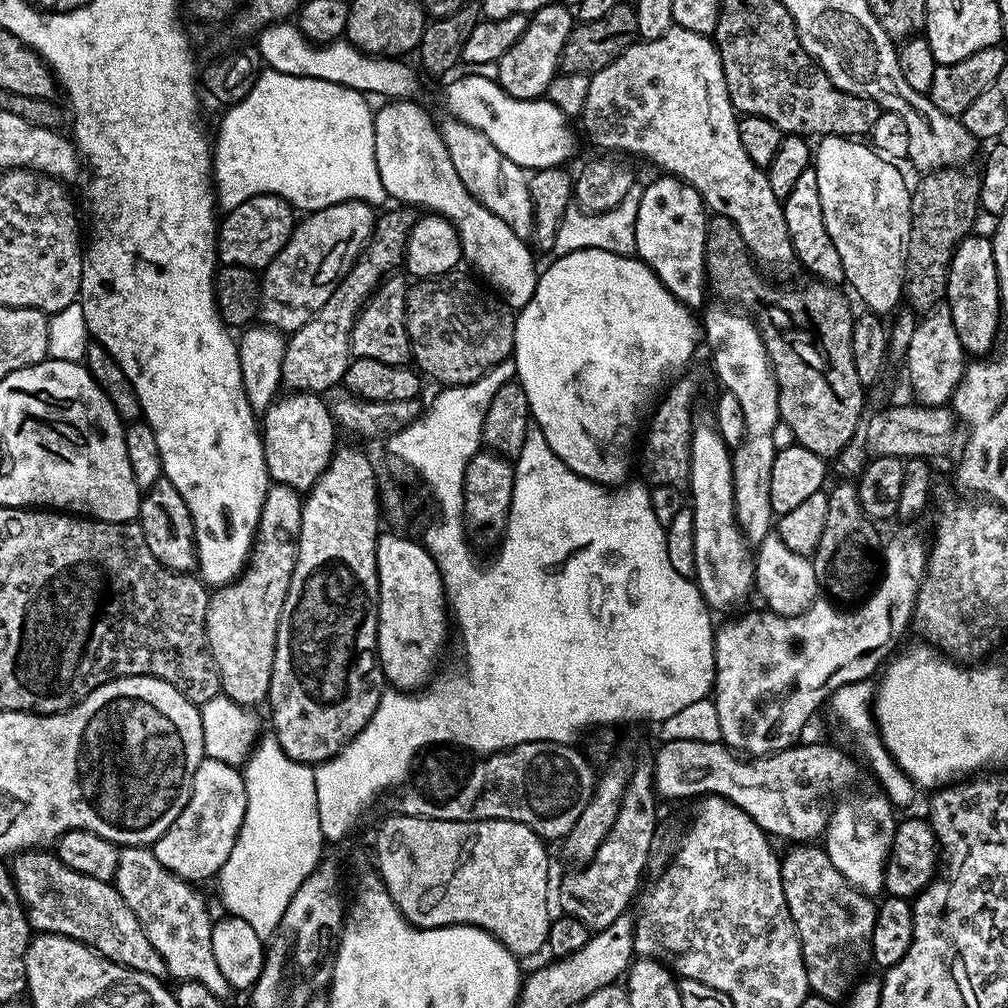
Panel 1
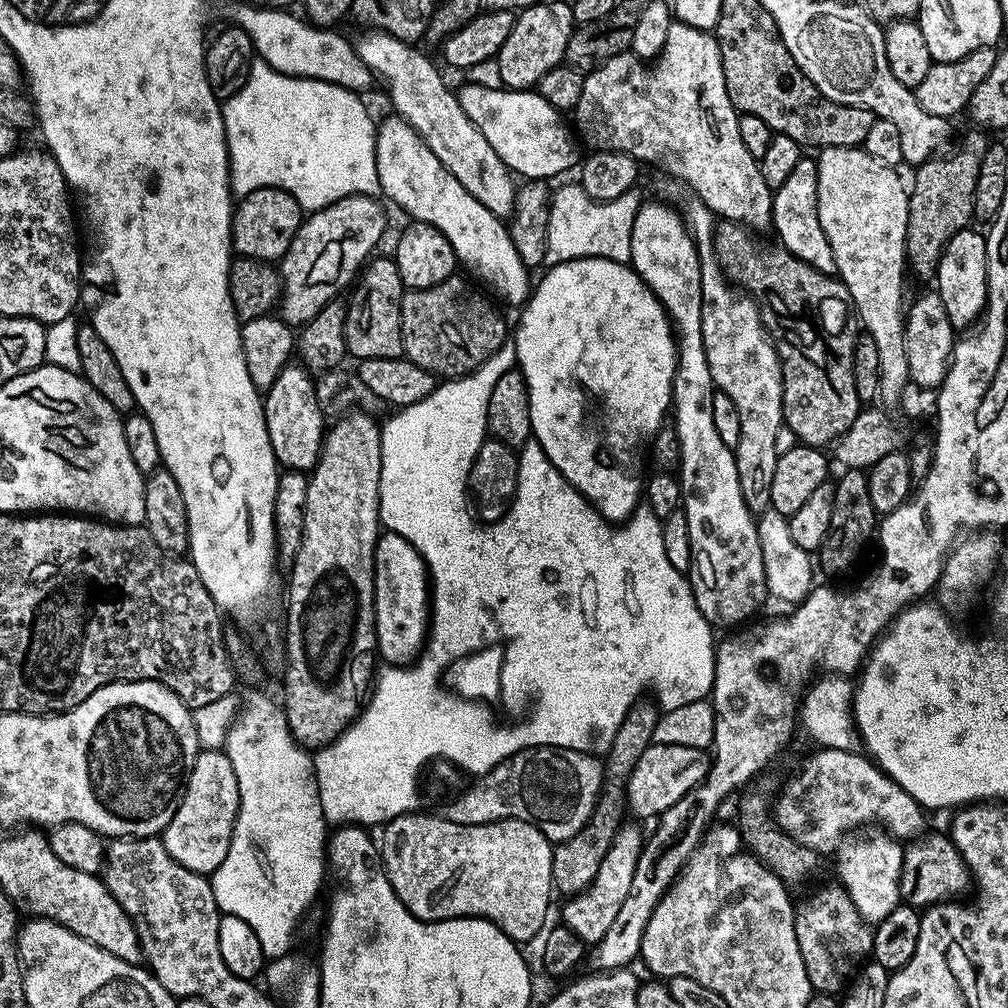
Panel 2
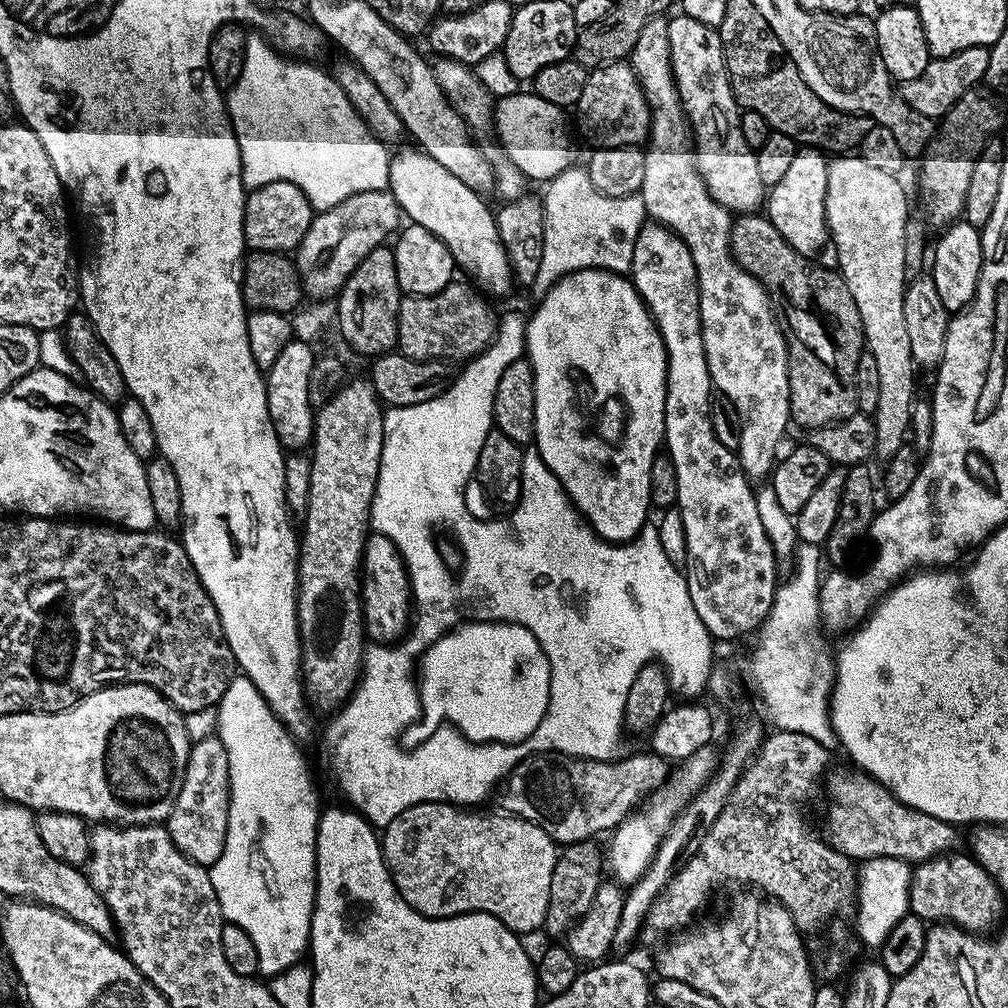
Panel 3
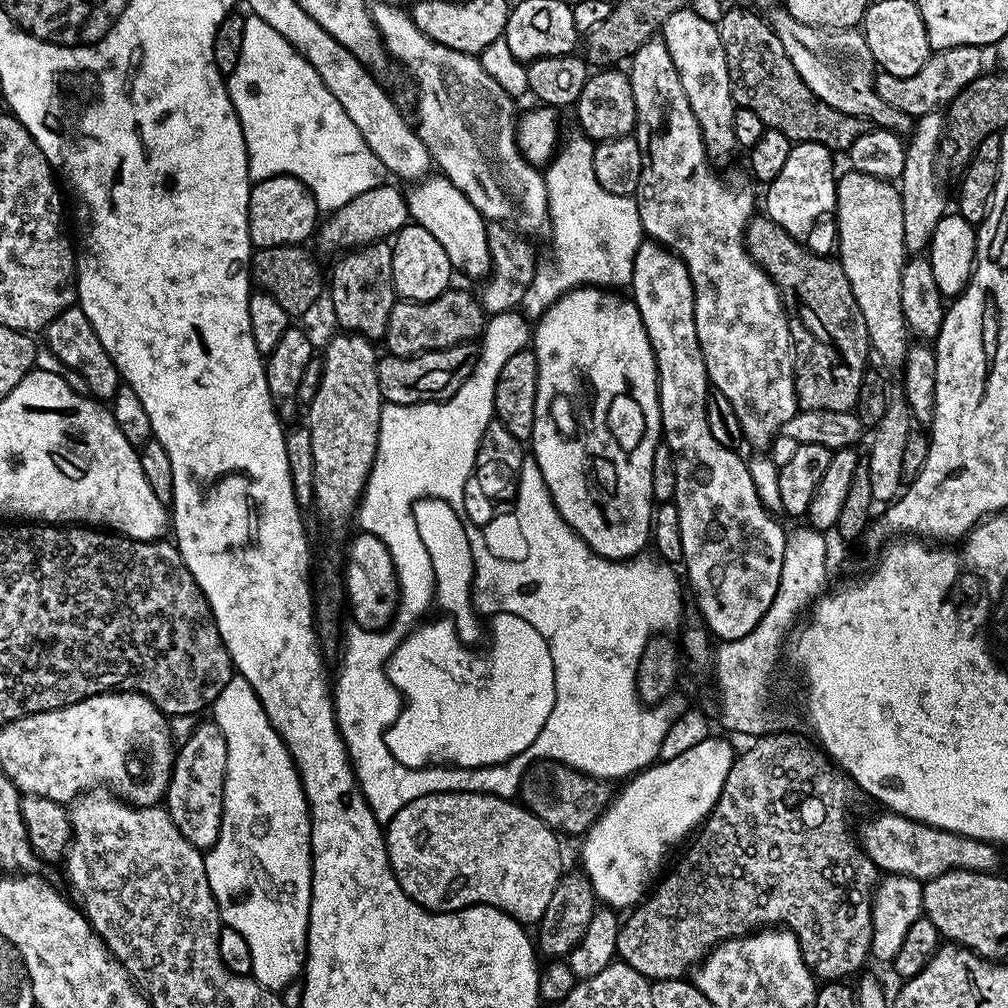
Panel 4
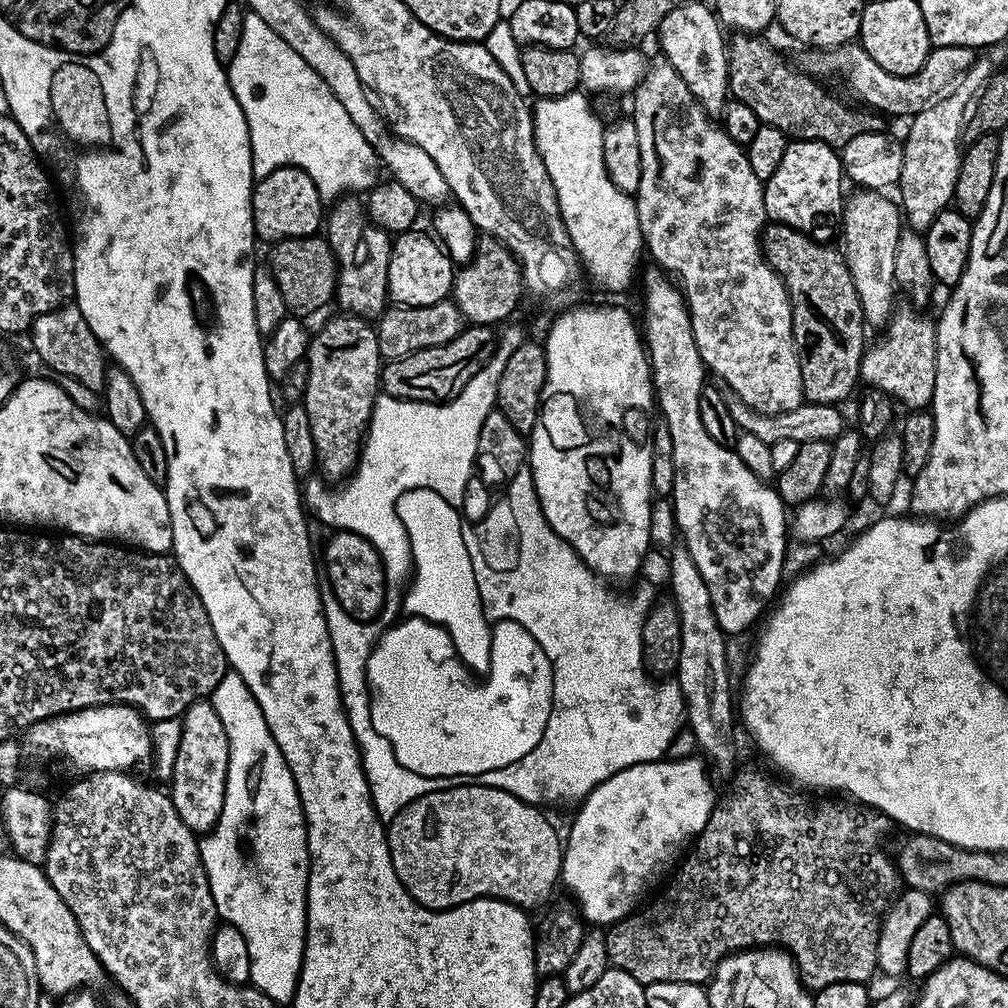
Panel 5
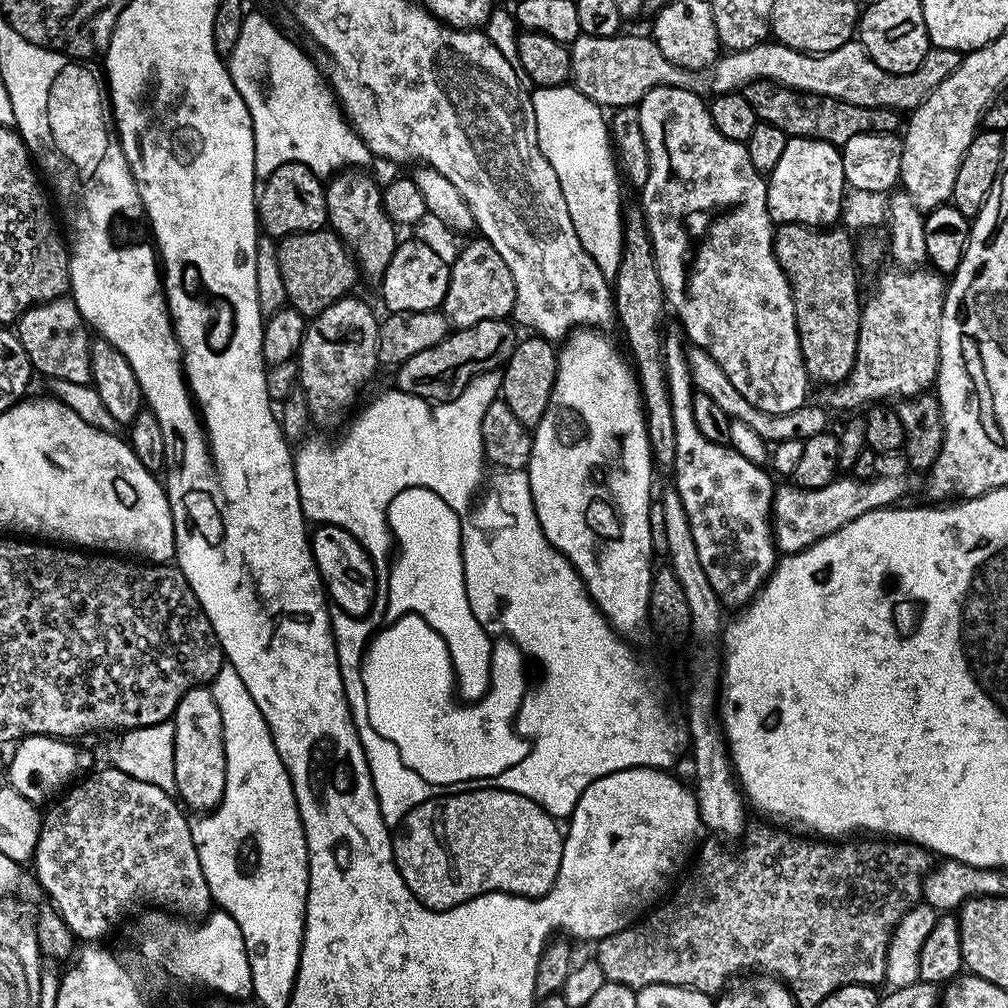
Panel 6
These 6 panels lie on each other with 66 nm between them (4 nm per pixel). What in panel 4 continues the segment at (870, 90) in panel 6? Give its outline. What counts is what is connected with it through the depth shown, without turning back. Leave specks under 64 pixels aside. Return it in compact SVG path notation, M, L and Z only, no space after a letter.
M981 45L954 46L941 52L932 52L918 74L895 76L889 72L875 73L875 87L879 98L890 106L913 118L927 116L948 106L956 95L964 90L985 71L985 49Z

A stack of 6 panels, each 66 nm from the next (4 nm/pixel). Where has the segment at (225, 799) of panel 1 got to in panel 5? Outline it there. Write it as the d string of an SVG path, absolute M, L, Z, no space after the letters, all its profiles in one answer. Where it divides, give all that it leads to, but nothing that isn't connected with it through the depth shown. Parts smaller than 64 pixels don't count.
M205 698L191 704L184 711L182 721L181 741L178 743L170 779L172 805L174 810L178 810L178 818L182 818L182 822L186 822L192 832L207 834L222 814L230 762L230 738L211 699Z

